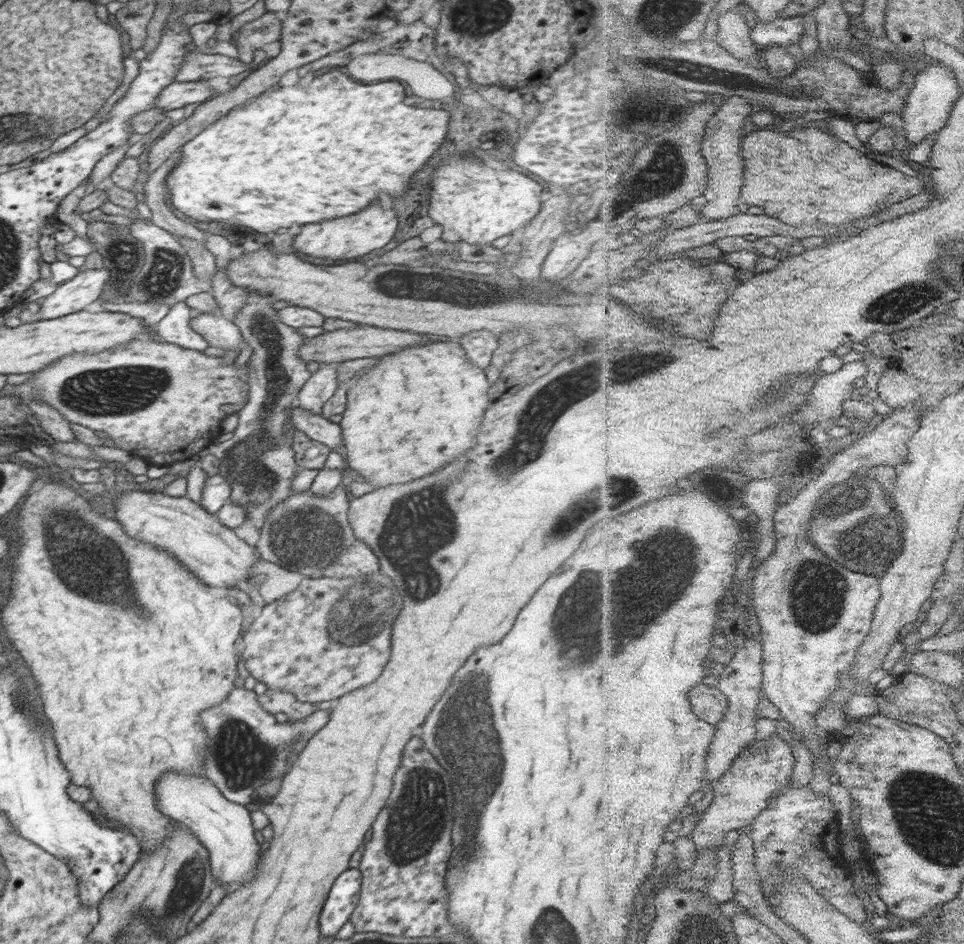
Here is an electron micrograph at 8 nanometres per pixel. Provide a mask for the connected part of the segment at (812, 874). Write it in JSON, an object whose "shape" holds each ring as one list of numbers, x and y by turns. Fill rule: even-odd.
{"shape":[[808,786,788,787,780,793,775,802,756,819,752,830,761,884,764,893,770,897,776,893,776,883,781,872,779,866,799,870,840,911,864,924,869,911,864,906,864,900,856,896,854,891,856,882,853,882,853,877,856,872,842,853,844,832,840,831,838,814,838,806,828,793,816,792]]}

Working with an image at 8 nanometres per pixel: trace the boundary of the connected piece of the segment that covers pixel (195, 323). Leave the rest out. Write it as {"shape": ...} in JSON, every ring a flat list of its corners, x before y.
{"shape":[[195,312,190,320,190,326,206,340,209,346,240,353,246,345,233,321,218,313]]}

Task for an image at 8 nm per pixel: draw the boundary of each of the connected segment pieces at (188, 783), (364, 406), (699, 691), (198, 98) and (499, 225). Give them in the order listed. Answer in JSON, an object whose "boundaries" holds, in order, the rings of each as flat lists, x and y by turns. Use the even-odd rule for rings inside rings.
{"boundaries":[[[168,772,156,786,158,808,174,821,189,828,204,845,210,857,211,873,215,883,229,892,239,885,250,883,257,873,257,864,263,846,256,841,250,811,246,805,230,802,220,794,209,777,200,774]],[[444,338,440,341,429,340,427,344,414,344,412,347,402,348,398,352,393,352,390,356,382,356,379,359,379,363,375,367,372,367,372,369,358,372,354,380,354,386,347,391,346,411,343,413,342,421,339,423,342,428,342,439,344,439,344,446,341,451,343,451,346,459,347,470,357,473,360,478,364,478,365,482,371,484,373,488,378,489,386,488,393,484,404,484,408,480,428,476,428,474,444,468,446,464,454,462,456,458,466,458,470,454,471,448,474,448,476,445,476,430,480,427,480,422,482,422,488,406,492,403,488,398,490,384,486,380,485,371,470,363,458,339]],[[708,684,696,686,691,691,691,701,698,715,717,728,726,718,730,708,727,694,718,686,708,686]],[[208,80,176,82,169,84,160,94,155,108,166,111,174,108,197,105,213,98,217,93,208,85]],[[478,153,477,159,466,159,460,154,434,172,428,216,443,230,442,240,492,244,496,238,524,228,538,214,542,186,521,172,504,170,503,165,484,161]]]}

